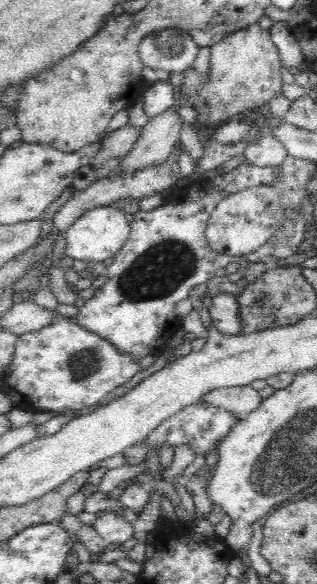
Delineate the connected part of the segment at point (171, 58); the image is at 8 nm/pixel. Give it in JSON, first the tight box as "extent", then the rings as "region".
{"extent":[139,28,200,73],"region":[[[180,28],[161,29],[143,37],[139,58],[146,67],[169,73],[185,73],[194,68],[200,47]]]}

